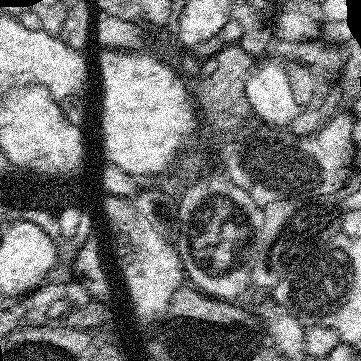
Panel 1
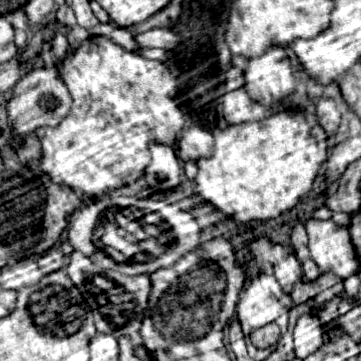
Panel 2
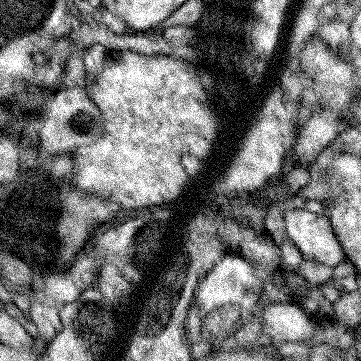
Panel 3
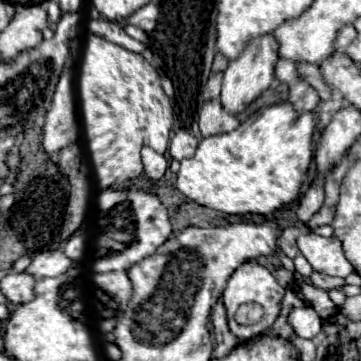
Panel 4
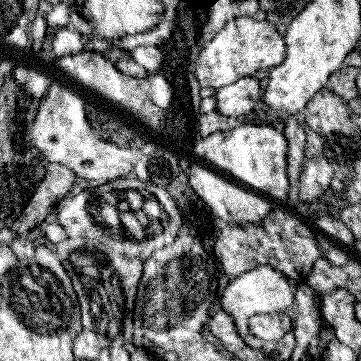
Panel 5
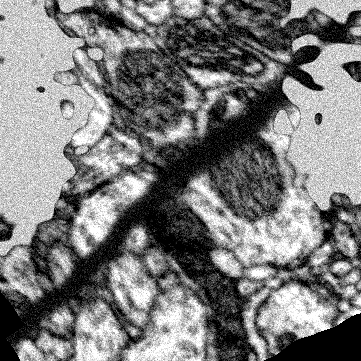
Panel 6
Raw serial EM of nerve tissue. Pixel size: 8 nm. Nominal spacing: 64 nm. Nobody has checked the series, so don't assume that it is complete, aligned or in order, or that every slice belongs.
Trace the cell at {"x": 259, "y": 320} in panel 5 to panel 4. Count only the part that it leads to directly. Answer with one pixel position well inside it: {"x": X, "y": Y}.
{"x": 250, "y": 314}

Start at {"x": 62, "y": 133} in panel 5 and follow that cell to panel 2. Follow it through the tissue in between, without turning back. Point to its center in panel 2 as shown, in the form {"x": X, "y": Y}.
{"x": 123, "y": 98}

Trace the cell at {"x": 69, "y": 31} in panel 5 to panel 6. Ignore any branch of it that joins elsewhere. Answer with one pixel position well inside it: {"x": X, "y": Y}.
{"x": 319, "y": 258}

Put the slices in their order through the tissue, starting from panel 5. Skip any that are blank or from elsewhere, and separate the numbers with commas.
5, 6, 1, 2, 3, 4

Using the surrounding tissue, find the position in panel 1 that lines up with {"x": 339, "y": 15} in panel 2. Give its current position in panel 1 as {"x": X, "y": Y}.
{"x": 12, "y": 64}

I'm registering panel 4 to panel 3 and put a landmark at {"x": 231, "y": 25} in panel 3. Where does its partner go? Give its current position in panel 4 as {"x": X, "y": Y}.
{"x": 186, "y": 34}

